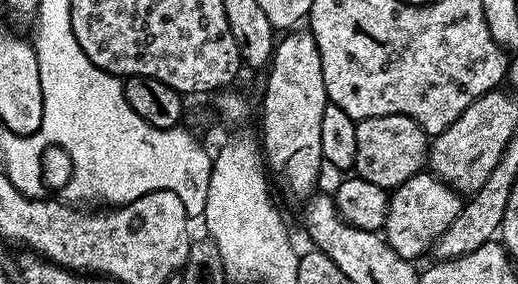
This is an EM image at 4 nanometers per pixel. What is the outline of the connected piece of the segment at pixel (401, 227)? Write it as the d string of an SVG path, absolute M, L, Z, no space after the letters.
M428 170L416 172L407 178L407 182L392 189L383 229L385 240L403 259L416 261L416 256L423 255L428 248L430 251L447 230L447 226L459 218L462 203L462 193L444 184L438 176Z

